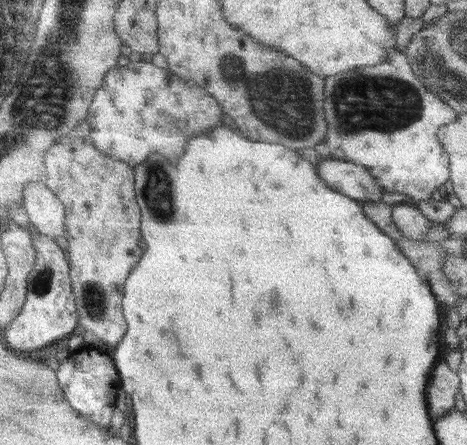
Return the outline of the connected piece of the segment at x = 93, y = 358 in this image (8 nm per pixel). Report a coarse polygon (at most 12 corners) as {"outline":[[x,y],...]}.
{"outline":[[94,347],[59,363],[70,405],[109,428],[122,382]]}

